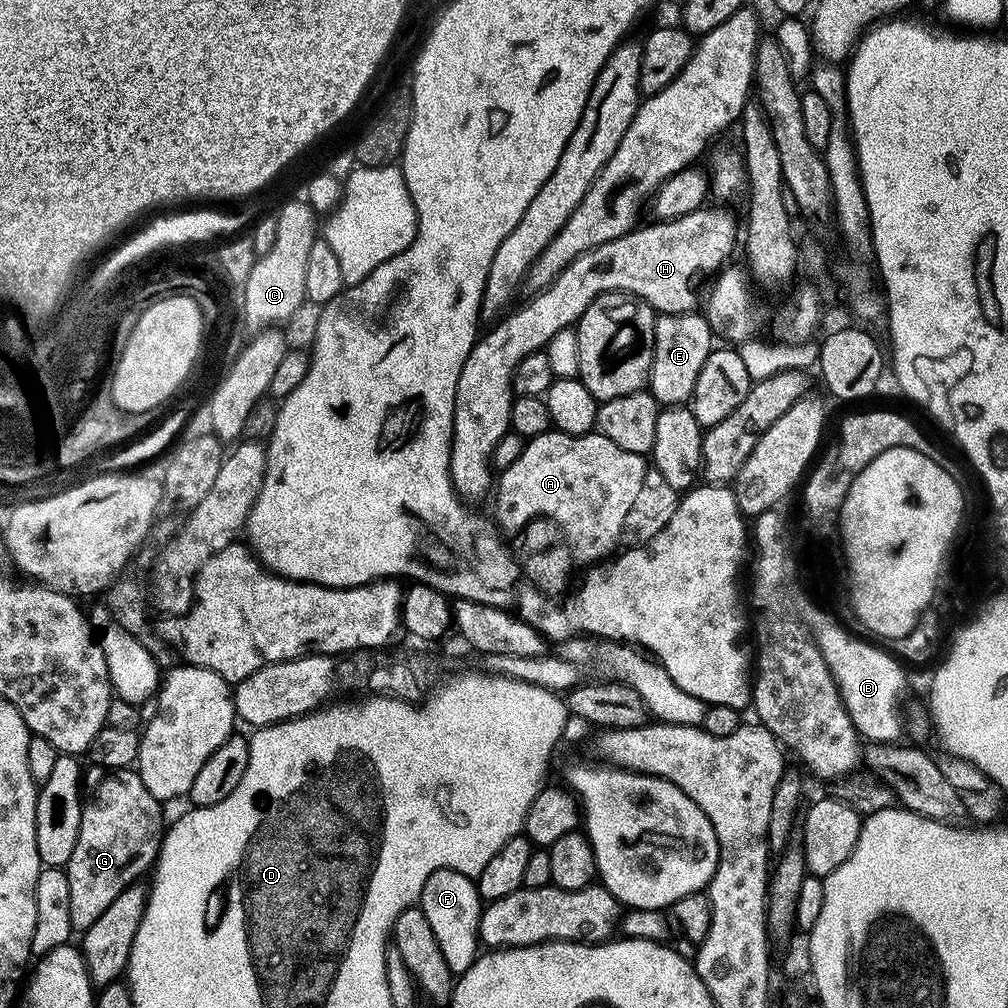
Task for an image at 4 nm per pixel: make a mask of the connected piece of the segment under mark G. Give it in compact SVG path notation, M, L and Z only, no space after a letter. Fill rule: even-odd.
M116 770L105 776L108 777L97 786L92 801L89 804L87 801L81 807L78 842L66 865L70 882L70 922L76 930L94 926L94 922L102 918L102 910L106 910L106 906L110 906L110 902L114 902L122 890L137 883L148 867L148 871L153 867L166 831L161 801L150 794L136 770Z

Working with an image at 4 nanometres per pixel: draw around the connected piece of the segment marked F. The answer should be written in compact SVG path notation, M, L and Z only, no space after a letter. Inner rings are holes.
M449 868L434 870L434 874L426 878L426 886L422 886L418 906L430 922L430 929L434 932L434 938L437 939L438 948L449 970L453 974L470 970L482 948L479 934L482 901L475 879Z

